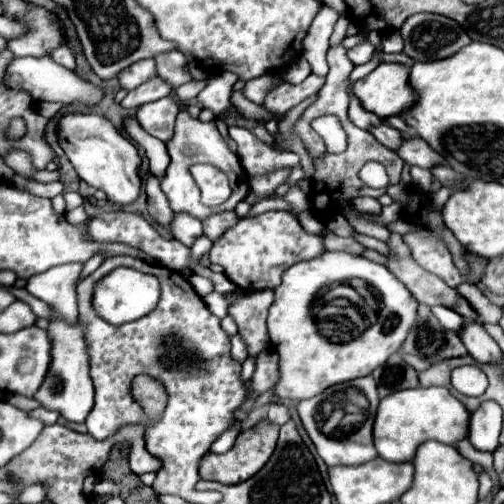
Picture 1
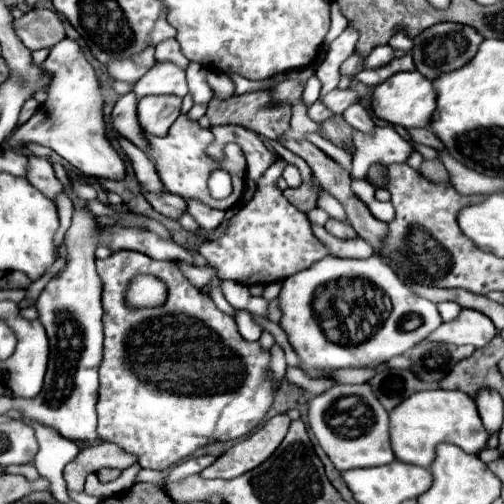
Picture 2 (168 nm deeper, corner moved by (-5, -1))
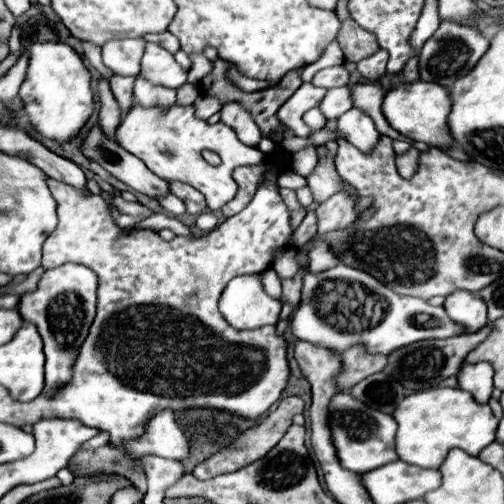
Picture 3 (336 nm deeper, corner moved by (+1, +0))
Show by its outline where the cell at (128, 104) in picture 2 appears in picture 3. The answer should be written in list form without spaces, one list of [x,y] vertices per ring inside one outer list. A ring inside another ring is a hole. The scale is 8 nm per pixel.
[[[112,74],[110,78],[110,88],[122,108],[122,112],[128,112],[128,108],[134,104],[134,96],[132,96],[132,86],[134,86],[134,78],[132,76],[118,76]]]

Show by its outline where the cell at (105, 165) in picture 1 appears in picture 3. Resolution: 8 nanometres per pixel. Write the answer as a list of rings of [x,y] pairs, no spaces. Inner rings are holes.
[[[30,42],[28,74],[20,88],[20,100],[30,116],[30,124],[46,138],[68,142],[94,110],[94,94],[90,90],[90,72],[80,56],[64,42]]]

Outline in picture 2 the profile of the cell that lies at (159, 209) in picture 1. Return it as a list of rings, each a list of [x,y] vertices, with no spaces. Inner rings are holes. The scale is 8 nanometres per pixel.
[[[120,139],[120,151],[130,159],[130,163],[134,165],[134,171],[136,171],[136,177],[138,181],[142,183],[144,189],[150,189],[150,193],[160,193],[160,191],[166,191],[160,177],[158,177],[158,171],[154,169],[154,163],[150,161],[150,157],[138,149],[136,145],[132,145],[130,141],[126,139]]]

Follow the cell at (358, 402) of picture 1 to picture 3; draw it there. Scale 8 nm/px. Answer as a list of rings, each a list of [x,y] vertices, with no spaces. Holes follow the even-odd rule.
[[[348,392],[338,394],[332,400],[330,426],[332,426],[332,436],[334,436],[338,458],[346,470],[352,470],[356,474],[366,474],[388,462],[398,460],[396,446],[394,446],[394,436],[396,436],[396,426],[398,426],[396,420],[390,414],[368,408],[360,400],[352,398]]]

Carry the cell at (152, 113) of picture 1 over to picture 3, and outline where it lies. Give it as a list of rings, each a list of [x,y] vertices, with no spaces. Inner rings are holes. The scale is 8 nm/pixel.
[[[138,74],[134,84],[134,100],[142,106],[170,106],[176,102],[176,90],[158,84],[148,84],[148,80]]]

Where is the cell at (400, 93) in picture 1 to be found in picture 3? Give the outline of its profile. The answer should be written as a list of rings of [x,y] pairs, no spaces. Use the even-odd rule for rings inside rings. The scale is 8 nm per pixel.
[[[422,80],[412,82],[412,84],[400,84],[398,88],[390,90],[382,104],[384,116],[392,128],[396,128],[400,134],[404,134],[412,140],[418,140],[418,142],[424,142],[424,144],[436,146],[436,148],[450,148],[456,144],[452,140],[452,134],[448,132],[450,108],[452,108],[450,90],[440,84],[422,82]]]

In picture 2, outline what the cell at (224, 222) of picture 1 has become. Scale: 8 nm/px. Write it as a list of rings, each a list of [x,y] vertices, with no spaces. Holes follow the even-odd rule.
[[[188,201],[188,213],[196,219],[196,223],[204,231],[214,231],[224,221],[224,211],[210,209],[208,205],[202,205],[200,201]]]

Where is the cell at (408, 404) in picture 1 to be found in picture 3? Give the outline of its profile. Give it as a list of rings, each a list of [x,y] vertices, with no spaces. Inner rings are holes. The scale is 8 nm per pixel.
[[[426,388],[406,396],[394,412],[398,422],[396,452],[400,460],[420,468],[440,468],[452,448],[462,448],[470,456],[478,456],[496,440],[498,418],[488,404],[480,404],[472,394],[460,388]]]

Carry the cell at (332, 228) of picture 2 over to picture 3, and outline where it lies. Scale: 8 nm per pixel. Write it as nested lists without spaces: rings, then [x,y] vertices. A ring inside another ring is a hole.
[[[338,192],[332,198],[328,198],[324,204],[320,204],[316,208],[316,216],[318,216],[320,234],[338,230],[338,228],[346,228],[348,224],[352,224],[356,220],[354,204],[352,204],[352,200],[348,200],[346,192]]]

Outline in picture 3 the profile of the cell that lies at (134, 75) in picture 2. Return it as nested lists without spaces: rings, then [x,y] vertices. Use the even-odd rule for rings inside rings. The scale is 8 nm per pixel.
[[[110,40],[102,46],[102,60],[106,68],[120,76],[136,76],[144,54],[144,40]]]

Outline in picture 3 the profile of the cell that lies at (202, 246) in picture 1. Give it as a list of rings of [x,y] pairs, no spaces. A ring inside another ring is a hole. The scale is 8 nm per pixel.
[[[164,194],[164,196],[156,196],[156,200],[158,200],[158,204],[168,212],[168,214],[172,214],[172,216],[180,216],[180,214],[184,214],[184,204],[174,196],[174,194]]]

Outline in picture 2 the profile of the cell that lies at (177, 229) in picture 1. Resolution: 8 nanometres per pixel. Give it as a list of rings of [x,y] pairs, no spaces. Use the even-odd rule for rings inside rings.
[[[142,189],[142,193],[144,193],[144,197],[148,199],[148,203],[158,211],[158,213],[162,213],[164,217],[170,217],[170,219],[174,219],[174,221],[178,221],[184,213],[186,213],[186,201],[182,199],[182,197],[176,197],[176,195],[172,195],[172,193],[162,193],[162,195],[150,195],[150,193],[146,193],[144,189]]]

